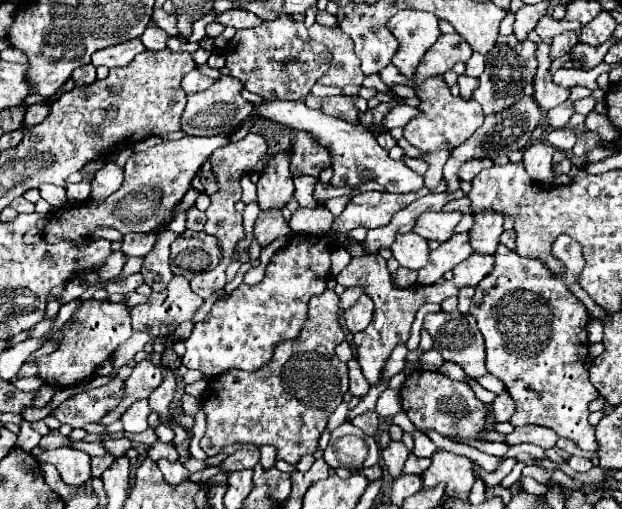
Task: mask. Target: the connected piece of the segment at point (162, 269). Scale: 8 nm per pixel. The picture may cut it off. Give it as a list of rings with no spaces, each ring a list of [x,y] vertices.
[[[163,230],[153,246],[153,250],[145,256],[145,262],[141,266],[141,274],[145,278],[145,284],[151,286],[153,292],[163,292],[169,280],[173,278],[169,268],[169,246],[177,238],[175,232]]]

